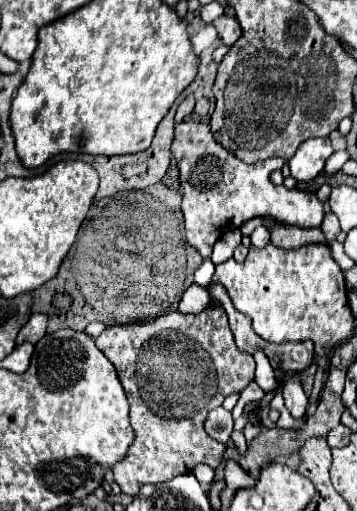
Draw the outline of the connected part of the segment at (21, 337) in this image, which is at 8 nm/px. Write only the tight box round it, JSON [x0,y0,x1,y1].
[16,313,48,343]

